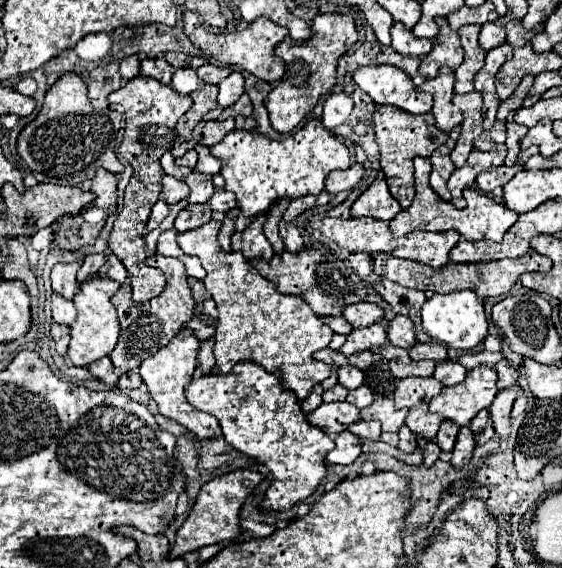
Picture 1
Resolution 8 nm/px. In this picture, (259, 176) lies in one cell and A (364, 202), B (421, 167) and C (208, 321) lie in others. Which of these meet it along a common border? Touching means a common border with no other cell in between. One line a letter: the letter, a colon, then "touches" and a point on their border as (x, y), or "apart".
A: apart
B: apart
C: apart

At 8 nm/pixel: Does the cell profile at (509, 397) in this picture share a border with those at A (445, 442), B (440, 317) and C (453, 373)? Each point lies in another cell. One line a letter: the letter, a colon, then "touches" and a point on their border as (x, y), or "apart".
A: apart
B: apart
C: apart

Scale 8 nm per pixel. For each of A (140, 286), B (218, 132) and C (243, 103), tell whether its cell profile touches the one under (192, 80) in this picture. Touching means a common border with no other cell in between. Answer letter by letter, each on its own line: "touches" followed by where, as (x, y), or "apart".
A: touches (177, 91)
B: apart
C: apart

